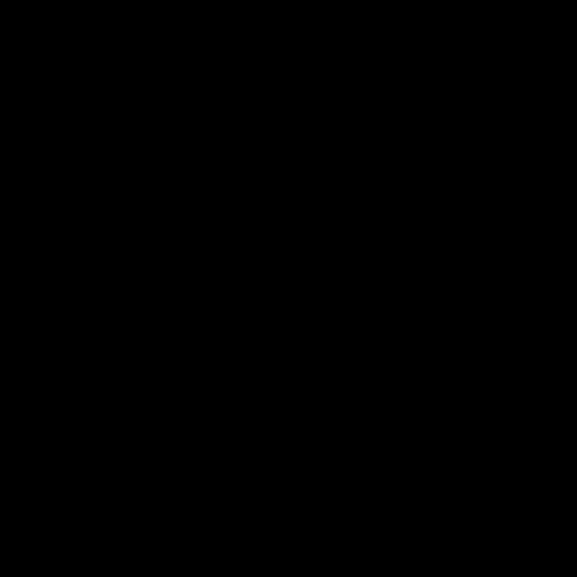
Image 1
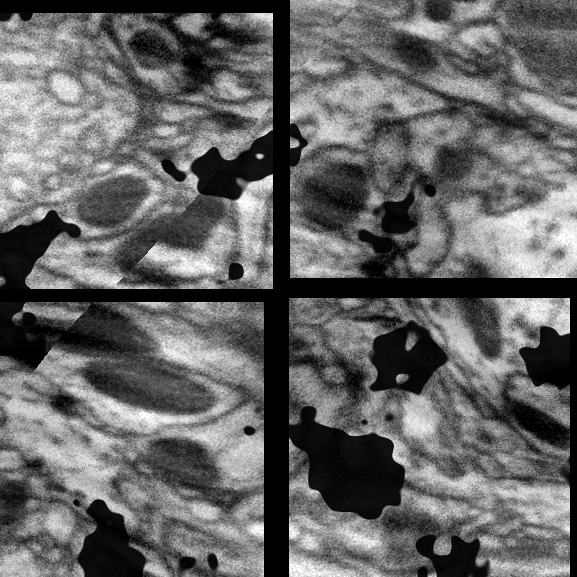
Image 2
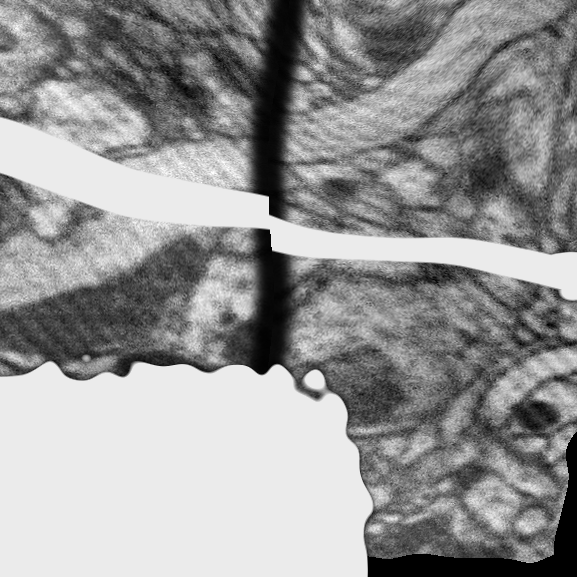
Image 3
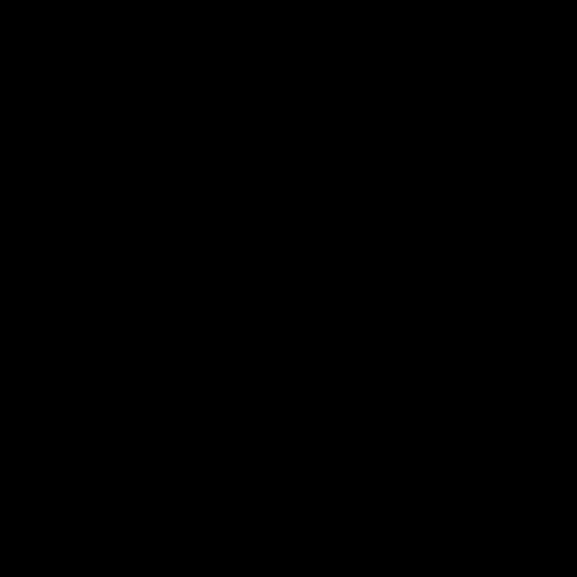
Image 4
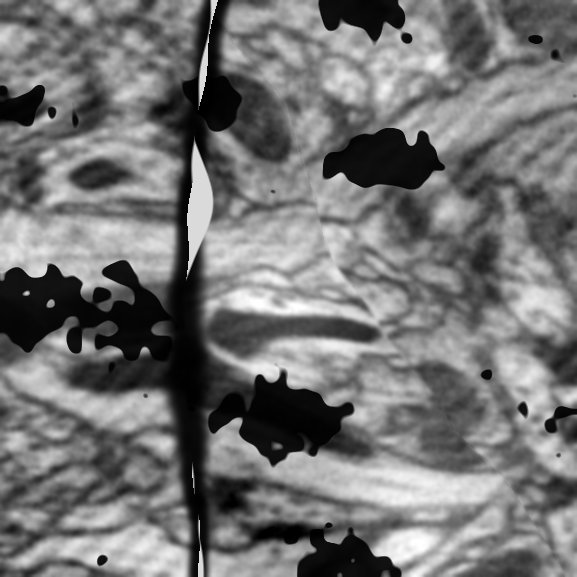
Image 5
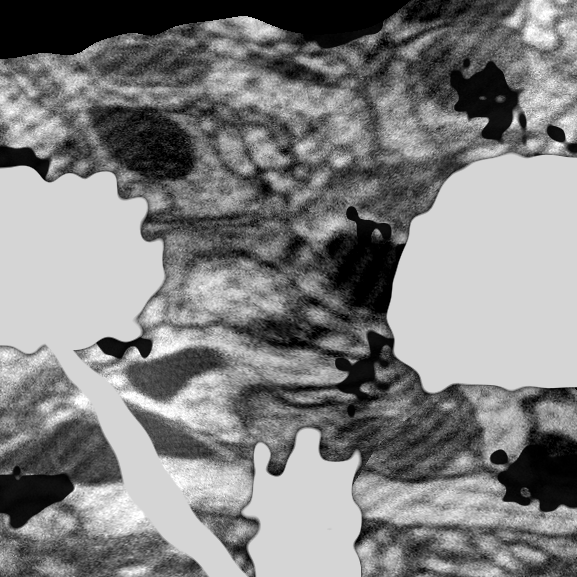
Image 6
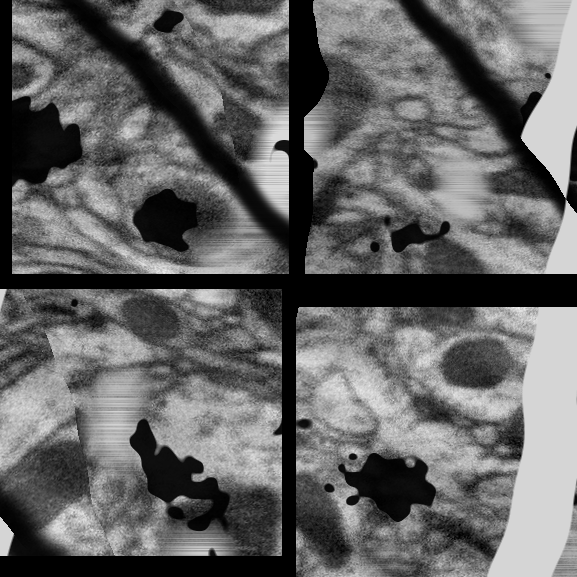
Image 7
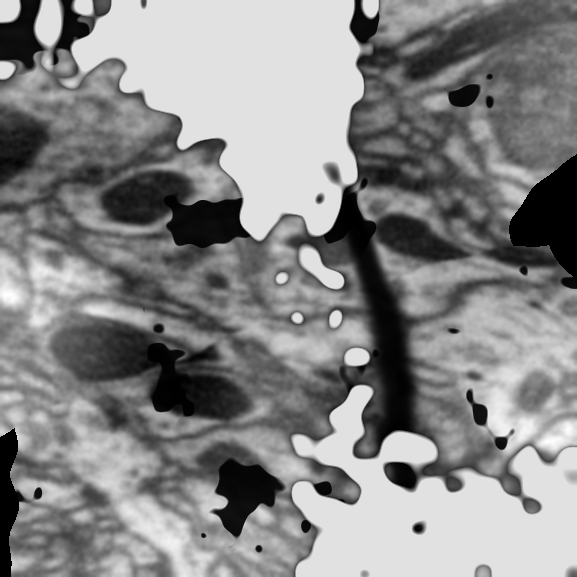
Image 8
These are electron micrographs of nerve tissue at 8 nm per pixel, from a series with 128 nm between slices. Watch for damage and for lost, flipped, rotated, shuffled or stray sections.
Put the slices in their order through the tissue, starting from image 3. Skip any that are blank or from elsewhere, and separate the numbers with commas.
3, 5, 6, 8, 2, 7

